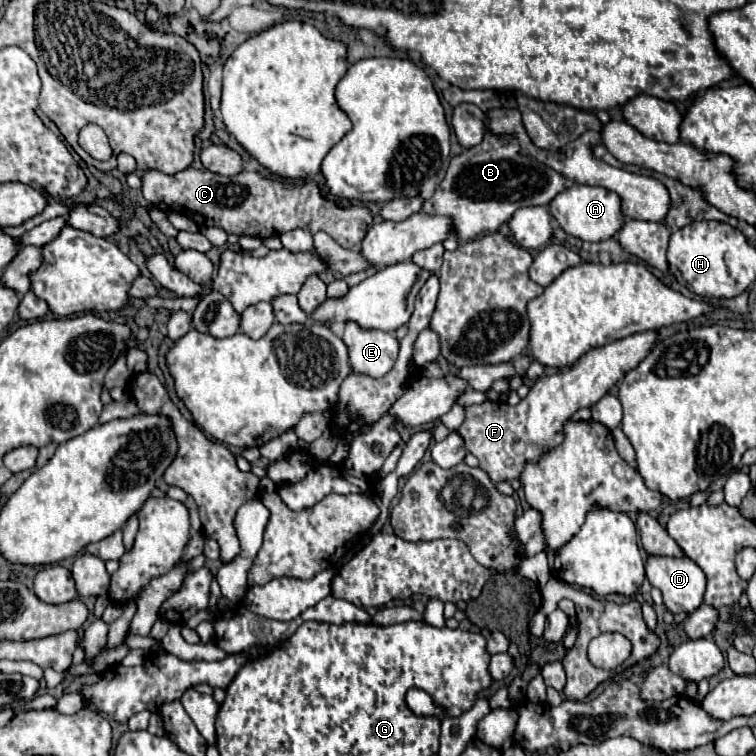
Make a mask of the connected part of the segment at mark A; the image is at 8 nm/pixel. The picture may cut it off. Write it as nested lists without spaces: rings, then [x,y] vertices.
[[[571,185],[563,195],[557,195],[549,203],[551,215],[559,221],[559,225],[573,237],[583,241],[607,241],[617,235],[625,223],[623,201],[617,193],[607,191],[603,187],[587,187],[587,185]]]

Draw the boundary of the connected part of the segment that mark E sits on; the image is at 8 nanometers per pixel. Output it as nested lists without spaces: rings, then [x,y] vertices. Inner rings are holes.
[[[347,321],[341,339],[347,345],[353,371],[383,377],[393,369],[399,353],[399,341],[393,333],[361,329],[355,321]]]

